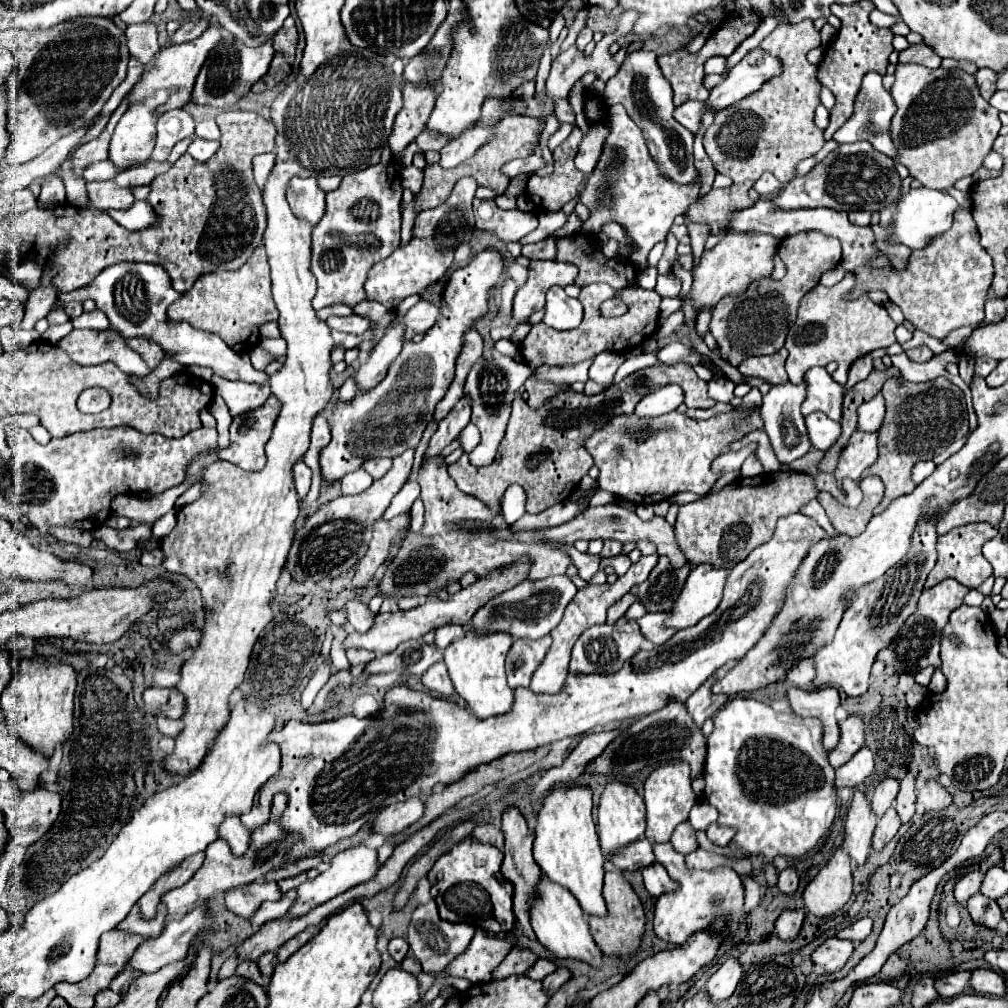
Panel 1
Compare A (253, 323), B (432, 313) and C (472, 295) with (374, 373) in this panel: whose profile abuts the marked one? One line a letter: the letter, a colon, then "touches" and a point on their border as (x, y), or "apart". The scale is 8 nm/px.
A: apart
B: touches (404, 330)
C: touches (386, 371)

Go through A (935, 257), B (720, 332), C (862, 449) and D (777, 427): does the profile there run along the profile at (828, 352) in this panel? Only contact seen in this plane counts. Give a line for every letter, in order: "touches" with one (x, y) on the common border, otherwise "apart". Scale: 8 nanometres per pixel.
A: touches (852, 283)
B: touches (797, 312)
C: apart
D: touches (796, 383)

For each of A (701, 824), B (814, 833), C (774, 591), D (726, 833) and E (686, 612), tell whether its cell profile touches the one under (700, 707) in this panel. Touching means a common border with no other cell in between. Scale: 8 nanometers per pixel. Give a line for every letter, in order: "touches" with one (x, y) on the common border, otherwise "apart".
A: apart
B: touches (722, 707)
C: touches (698, 687)
D: apart
E: apart

